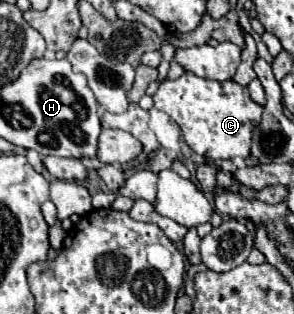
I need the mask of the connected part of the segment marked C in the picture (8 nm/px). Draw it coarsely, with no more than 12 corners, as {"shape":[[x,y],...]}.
{"shape":[[179,77],[153,95],[185,143],[247,159],[263,107],[235,81]]}

